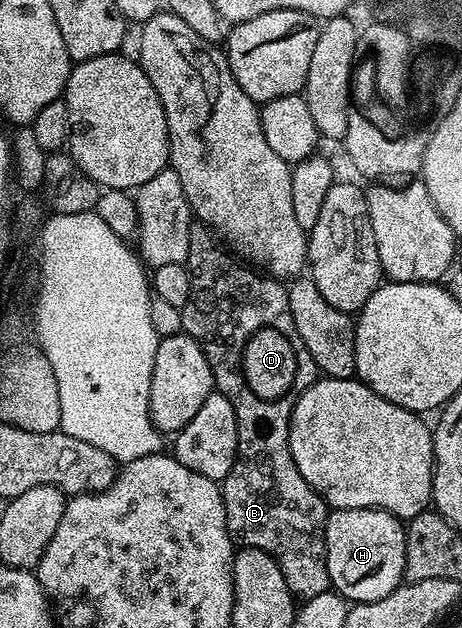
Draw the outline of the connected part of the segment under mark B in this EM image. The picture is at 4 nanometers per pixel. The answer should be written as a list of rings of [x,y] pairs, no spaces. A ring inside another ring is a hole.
[[[193,224],[191,239],[187,239],[187,251],[189,252],[187,268],[191,275],[191,295],[185,306],[179,310],[180,328],[188,337],[195,339],[195,343],[199,343],[211,367],[216,392],[222,393],[231,403],[231,407],[235,407],[237,420],[237,457],[233,460],[233,466],[225,480],[220,482],[229,533],[242,546],[262,549],[264,553],[271,554],[275,563],[283,571],[283,579],[289,590],[293,592],[294,598],[302,602],[310,601],[315,595],[323,595],[331,589],[325,558],[327,506],[325,500],[309,486],[307,479],[299,475],[299,467],[295,467],[295,459],[291,459],[289,420],[299,395],[303,395],[303,391],[307,391],[307,387],[311,387],[313,382],[318,380],[317,364],[315,359],[311,359],[307,347],[303,347],[303,339],[299,339],[299,331],[295,331],[295,319],[291,319],[289,306],[289,291],[278,278],[262,275],[256,268],[234,259],[218,244],[207,225]],[[263,331],[275,331],[287,343],[291,343],[291,349],[295,349],[295,353],[299,353],[301,357],[301,371],[297,377],[297,385],[293,385],[283,399],[275,403],[263,403],[263,407],[259,407],[259,401],[243,385],[239,377],[241,373],[237,371],[241,369],[241,355],[247,345],[245,341],[255,339]]]

